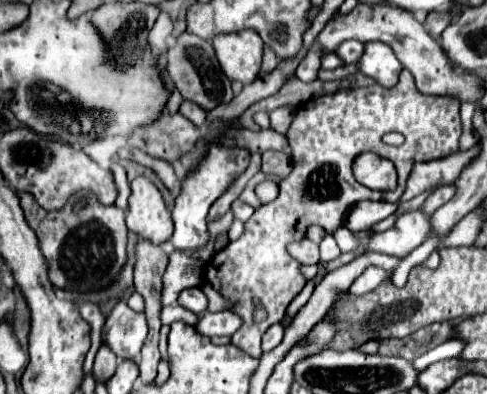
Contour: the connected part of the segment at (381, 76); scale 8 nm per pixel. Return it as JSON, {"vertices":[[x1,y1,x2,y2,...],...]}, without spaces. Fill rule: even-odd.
{"vertices":[[381,41,365,43,365,51,357,61,359,73,373,77,383,87,393,87,397,83,399,73,403,71,401,61,395,57,393,49,383,45]]}

